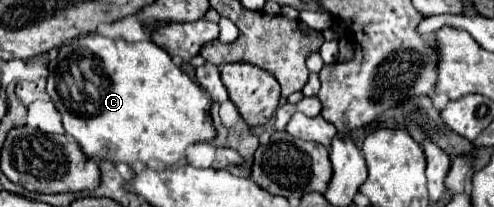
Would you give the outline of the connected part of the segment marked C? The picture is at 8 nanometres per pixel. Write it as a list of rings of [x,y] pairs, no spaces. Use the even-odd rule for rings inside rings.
[[[100,34],[72,40],[60,48],[58,56],[48,64],[48,86],[46,92],[52,98],[56,110],[62,114],[66,134],[70,134],[92,160],[110,160],[122,164],[144,164],[156,162],[166,168],[186,160],[186,148],[198,142],[212,142],[216,128],[210,116],[208,94],[186,74],[158,44],[126,42],[122,38],[106,38]]]

